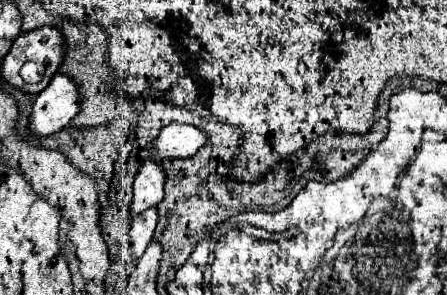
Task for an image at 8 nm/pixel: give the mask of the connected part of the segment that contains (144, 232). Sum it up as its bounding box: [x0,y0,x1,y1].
[130,208,158,258]

